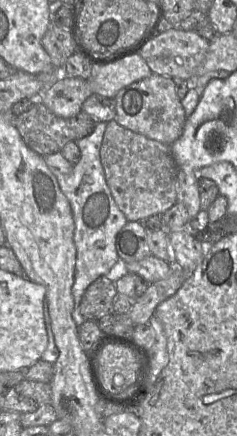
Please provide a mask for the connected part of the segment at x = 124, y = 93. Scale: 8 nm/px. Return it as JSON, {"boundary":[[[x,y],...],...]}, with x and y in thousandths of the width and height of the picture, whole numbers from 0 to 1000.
{"boundary":[[[641,167],[629,177],[515,202],[481,229],[481,275],[502,287],[700,333],[722,333],[764,312],[785,264],[726,179]]]}

